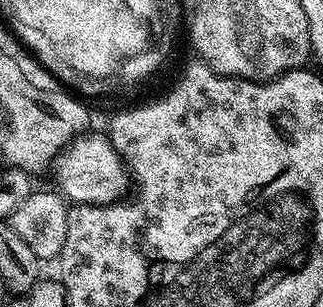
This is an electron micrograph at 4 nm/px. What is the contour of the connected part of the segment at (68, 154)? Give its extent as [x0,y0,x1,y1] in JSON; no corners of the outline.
[52,134,128,205]

